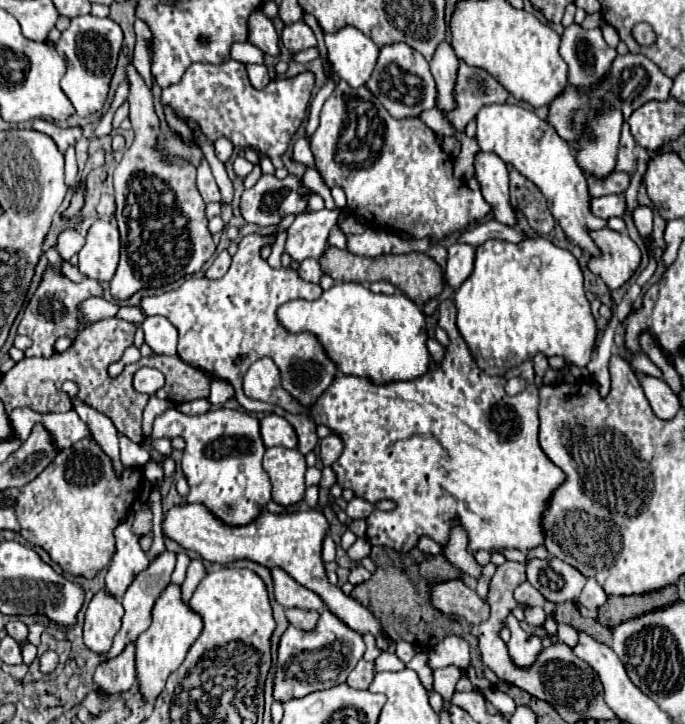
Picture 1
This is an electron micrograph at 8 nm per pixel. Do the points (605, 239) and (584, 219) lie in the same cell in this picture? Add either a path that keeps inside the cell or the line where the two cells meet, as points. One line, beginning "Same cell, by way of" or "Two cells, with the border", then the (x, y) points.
Two cells, with the border (590, 257), (600, 257), (600, 249), (599, 247), (597, 247), (595, 240), (591, 237), (591, 233), (593, 231), (608, 228)

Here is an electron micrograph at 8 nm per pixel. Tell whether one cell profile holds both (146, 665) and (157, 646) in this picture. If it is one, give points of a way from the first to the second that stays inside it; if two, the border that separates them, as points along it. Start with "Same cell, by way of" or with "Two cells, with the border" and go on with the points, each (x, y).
Same cell, by way of (142, 663)

